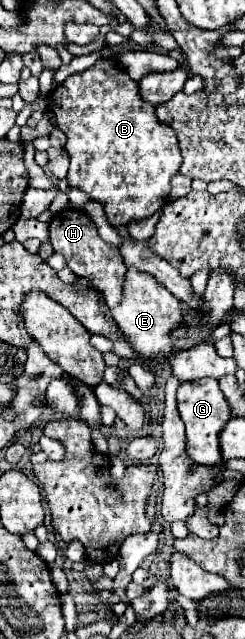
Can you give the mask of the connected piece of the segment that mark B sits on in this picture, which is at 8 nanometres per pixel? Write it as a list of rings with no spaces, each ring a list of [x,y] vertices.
[[[97,60],[91,68],[71,74],[49,94],[49,110],[55,114],[57,128],[61,128],[67,136],[65,150],[71,158],[67,172],[69,188],[77,188],[91,200],[99,202],[113,228],[123,230],[129,222],[145,220],[165,206],[169,200],[169,182],[181,166],[181,148],[175,132],[157,122],[155,106],[139,96],[137,82],[131,80],[117,62]]]

